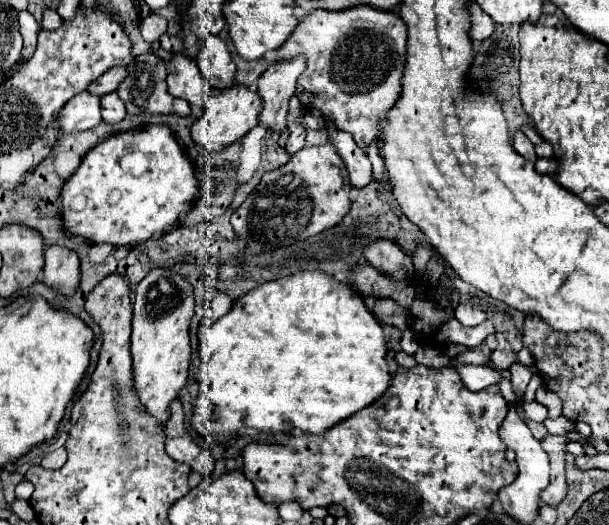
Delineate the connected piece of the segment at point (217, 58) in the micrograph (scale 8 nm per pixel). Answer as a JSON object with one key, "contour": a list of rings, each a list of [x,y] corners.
{"contour":[[[208,35],[204,41],[200,41],[200,53],[196,61],[210,87],[224,89],[234,85],[236,67],[230,51],[226,49],[226,41],[222,41],[218,35]]]}

